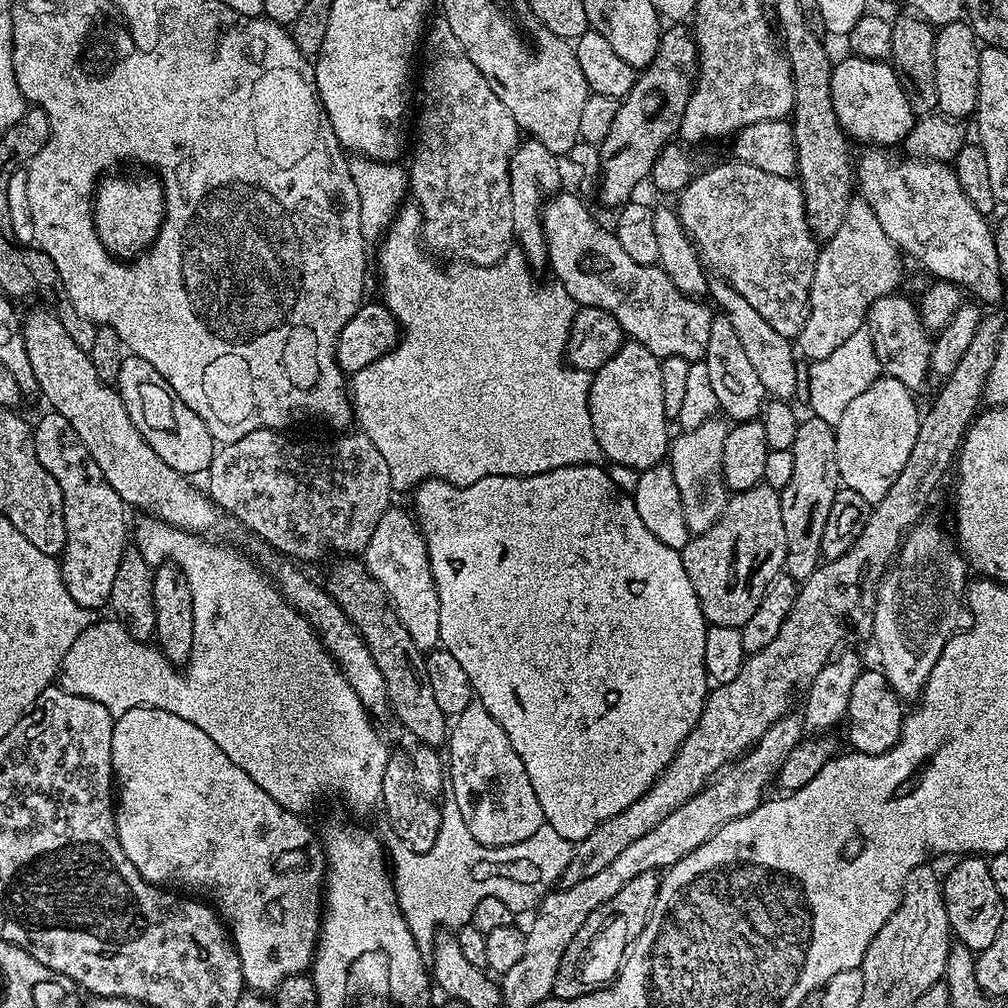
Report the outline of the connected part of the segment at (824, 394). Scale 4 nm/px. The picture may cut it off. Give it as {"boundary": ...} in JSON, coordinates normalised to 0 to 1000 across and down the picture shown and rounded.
{"boundary":[[[854,327],[843,331],[827,351],[820,355],[807,357],[802,364],[802,401],[805,412],[815,415],[815,419],[823,419],[825,422],[835,419],[835,411],[863,383],[875,372],[875,362],[871,351],[867,347],[865,330],[861,327]]]}

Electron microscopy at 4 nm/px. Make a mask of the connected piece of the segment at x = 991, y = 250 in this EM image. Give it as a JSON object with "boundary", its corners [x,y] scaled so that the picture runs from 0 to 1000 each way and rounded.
{"boundary":[[[869,145],[858,151],[847,163],[852,193],[865,205],[875,228],[894,251],[902,250],[919,269],[929,273],[930,279],[964,286],[973,303],[992,304],[988,302],[996,298],[998,274],[992,269],[985,227],[950,185],[947,170],[935,159],[884,159],[877,152],[880,150]]]}

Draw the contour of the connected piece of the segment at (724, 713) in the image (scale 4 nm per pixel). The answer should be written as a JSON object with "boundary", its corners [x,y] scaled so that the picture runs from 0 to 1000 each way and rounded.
{"boundary":[[[991,309],[981,310],[984,311],[981,313],[979,311],[973,316],[970,327],[966,327],[966,336],[958,351],[954,351],[950,363],[946,363],[944,370],[934,380],[937,382],[926,395],[921,409],[919,405],[914,412],[911,435],[907,438],[907,446],[903,446],[899,463],[891,474],[887,474],[887,482],[879,486],[879,494],[867,501],[859,518],[859,526],[851,530],[851,538],[847,538],[835,554],[814,559],[808,569],[794,579],[794,588],[790,590],[780,617],[776,617],[776,625],[772,625],[772,633],[768,633],[764,641],[745,648],[739,654],[736,665],[732,665],[728,677],[709,680],[703,686],[692,716],[637,792],[611,810],[598,813],[580,833],[570,838],[565,859],[562,859],[556,868],[556,881],[573,879],[573,875],[601,863],[601,859],[605,859],[605,855],[609,855],[609,851],[625,839],[625,835],[633,835],[637,827],[645,827],[657,812],[689,790],[704,771],[749,740],[760,724],[764,724],[764,720],[768,720],[768,716],[775,714],[785,703],[782,701],[786,698],[786,689],[801,685],[806,674],[830,650],[834,642],[832,639],[837,634],[860,636],[864,632],[873,575],[890,555],[898,531],[920,509],[917,507],[929,483],[936,478],[939,468],[941,471],[952,441],[956,439],[956,432],[970,412],[968,403],[976,394],[992,329],[998,323],[998,317],[988,311]]]}

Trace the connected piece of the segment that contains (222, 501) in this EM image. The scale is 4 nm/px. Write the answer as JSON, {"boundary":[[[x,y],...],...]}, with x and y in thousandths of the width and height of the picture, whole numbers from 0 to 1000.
{"boundary":[[[257,425],[240,435],[236,435],[236,438],[218,440],[210,451],[210,457],[204,469],[204,475],[206,475],[205,491],[215,505],[221,506],[223,509],[226,507],[236,519],[243,520],[250,528],[255,528],[262,535],[265,543],[289,554],[291,557],[313,556],[320,548],[325,548],[328,544],[337,548],[333,550],[360,549],[361,543],[367,538],[367,530],[371,530],[371,522],[375,522],[375,514],[379,514],[379,510],[387,502],[388,496],[385,495],[391,491],[391,485],[387,478],[387,466],[384,464],[379,450],[375,450],[375,442],[371,442],[371,438],[367,438],[367,435],[363,435],[361,429],[345,427],[340,431],[330,433],[333,433],[330,437],[289,437],[286,431],[281,428],[272,425]]]}

